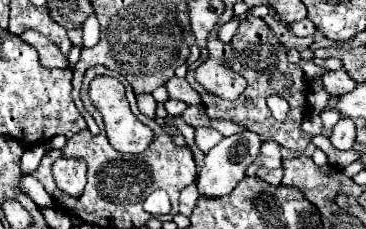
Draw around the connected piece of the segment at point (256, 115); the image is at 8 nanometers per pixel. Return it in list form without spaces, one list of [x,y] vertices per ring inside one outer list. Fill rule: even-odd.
[[[247,16],[239,24],[239,28],[231,40],[231,46],[233,46],[235,54],[229,58],[229,66],[231,66],[231,70],[235,70],[237,74],[241,74],[247,80],[247,88],[233,102],[227,102],[223,98],[213,98],[203,90],[201,102],[205,106],[207,116],[211,120],[231,120],[231,122],[243,124],[251,132],[257,132],[261,136],[261,140],[273,140],[287,150],[303,152],[309,144],[309,136],[303,134],[303,130],[301,130],[301,122],[307,116],[307,82],[305,82],[303,70],[287,60],[285,46],[279,42],[279,38],[271,32],[271,28],[261,18]],[[271,94],[277,94],[289,102],[289,114],[283,122],[277,122],[267,108],[265,100]]]

